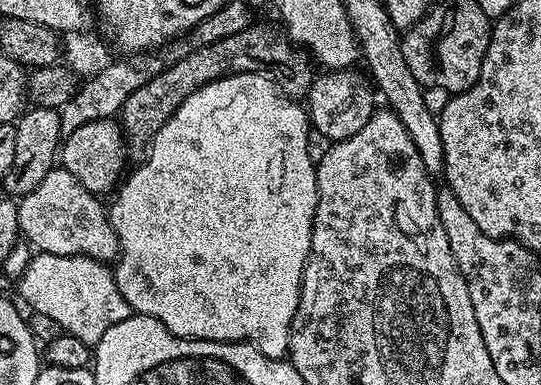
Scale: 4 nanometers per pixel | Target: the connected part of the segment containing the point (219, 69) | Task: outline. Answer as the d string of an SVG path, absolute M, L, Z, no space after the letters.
M252 23L250 27L233 34L232 37L221 38L212 45L197 49L188 57L175 65L169 66L163 73L150 78L143 86L129 93L121 111L121 125L126 143L131 148L146 149L151 140L173 118L173 114L201 86L234 72L262 72L271 77L279 86L284 96L299 98L306 93L313 79L312 61L306 51L300 50L287 39L282 31L270 28L267 24Z

